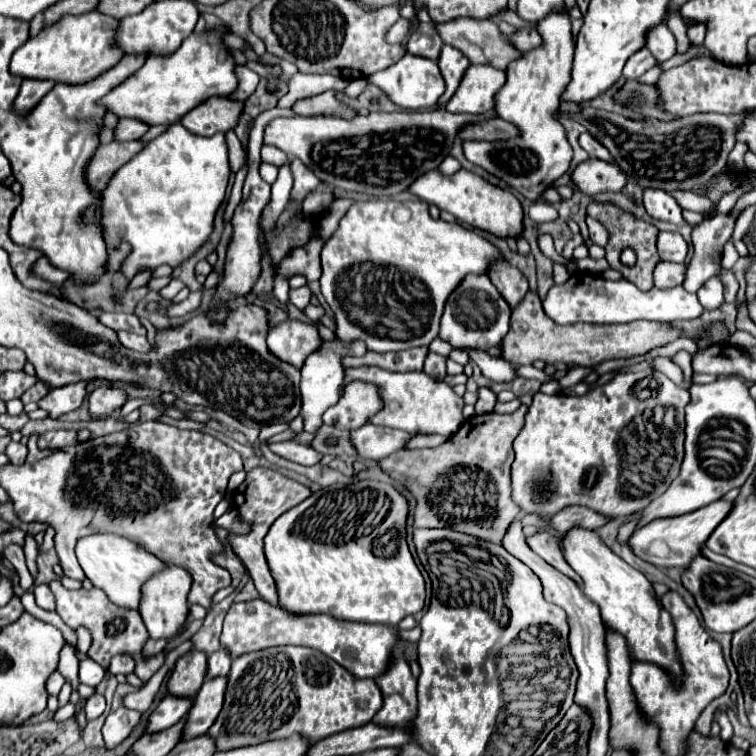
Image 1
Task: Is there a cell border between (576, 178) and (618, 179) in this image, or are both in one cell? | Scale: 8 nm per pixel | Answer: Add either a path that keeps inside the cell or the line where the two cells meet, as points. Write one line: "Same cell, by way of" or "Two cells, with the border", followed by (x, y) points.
Same cell, by way of (596, 167)

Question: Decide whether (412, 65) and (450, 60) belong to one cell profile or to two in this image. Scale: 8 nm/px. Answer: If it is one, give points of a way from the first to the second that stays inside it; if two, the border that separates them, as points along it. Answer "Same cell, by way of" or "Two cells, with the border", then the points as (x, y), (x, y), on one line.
Two cells, with the border (436, 108), (437, 101), (445, 92), (445, 82), (443, 76), (441, 75), (437, 62)

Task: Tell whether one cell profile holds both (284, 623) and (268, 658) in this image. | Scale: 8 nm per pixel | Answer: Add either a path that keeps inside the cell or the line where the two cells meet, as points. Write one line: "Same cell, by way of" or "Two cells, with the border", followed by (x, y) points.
Two cells, with the border (232, 660), (241, 657), (241, 655), (254, 653), (269, 647), (303, 646), (324, 653), (333, 661), (340, 663), (349, 673)

